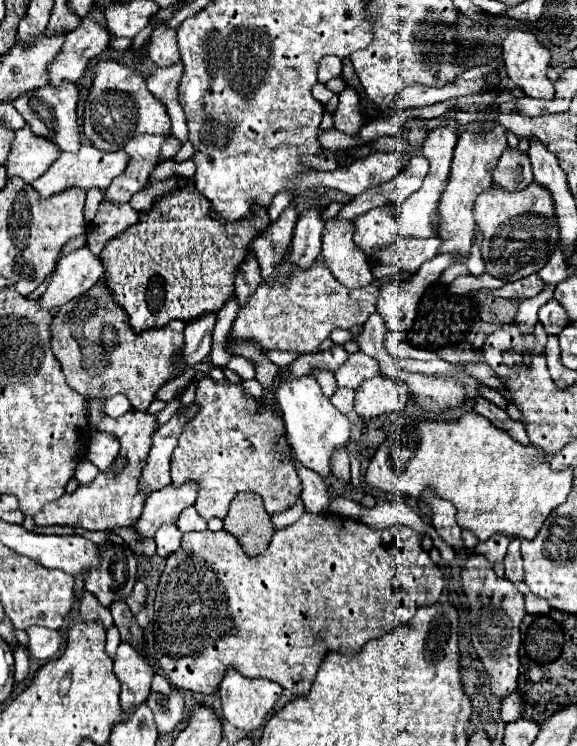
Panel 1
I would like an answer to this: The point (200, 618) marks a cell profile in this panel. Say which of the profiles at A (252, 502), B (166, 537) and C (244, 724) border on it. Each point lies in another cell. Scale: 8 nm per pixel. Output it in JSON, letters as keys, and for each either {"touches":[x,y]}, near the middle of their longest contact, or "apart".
{"A":{"touches":[243,547]},"B":{"touches":[178,547]},"C":{"touches":[248,677]}}

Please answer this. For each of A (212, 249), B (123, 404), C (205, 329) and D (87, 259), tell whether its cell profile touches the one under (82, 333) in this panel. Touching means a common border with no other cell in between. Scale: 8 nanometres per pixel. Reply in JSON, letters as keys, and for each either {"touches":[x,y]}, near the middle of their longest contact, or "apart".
{"A":{"touches":[128,315]},"B":{"touches":[123,395]},"C":{"touches":[183,340]},"D":{"touches":[79,294]}}

